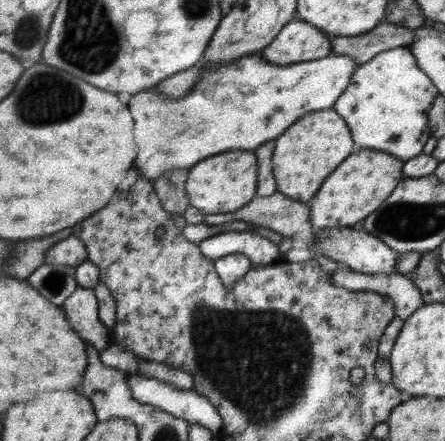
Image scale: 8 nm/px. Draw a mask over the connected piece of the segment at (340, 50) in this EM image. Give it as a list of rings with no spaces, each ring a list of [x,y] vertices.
[[[381,22],[356,36],[329,36],[331,54],[349,56],[357,65],[361,65],[386,49],[409,46],[413,41],[413,33],[411,28]]]

